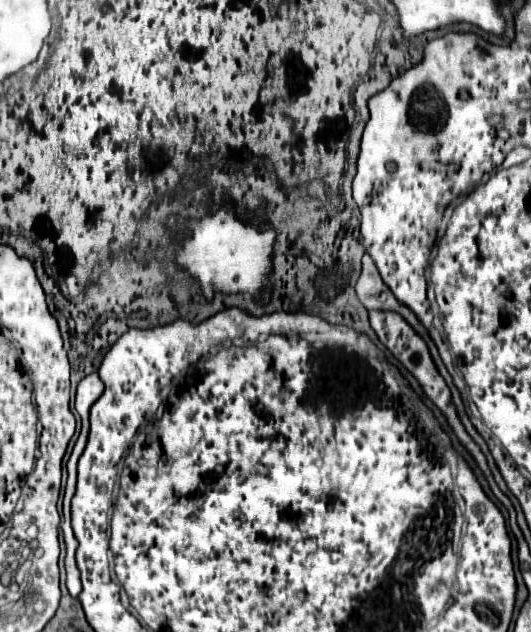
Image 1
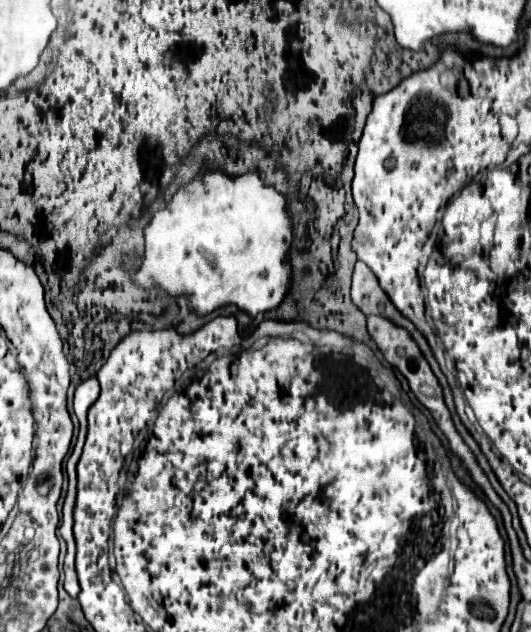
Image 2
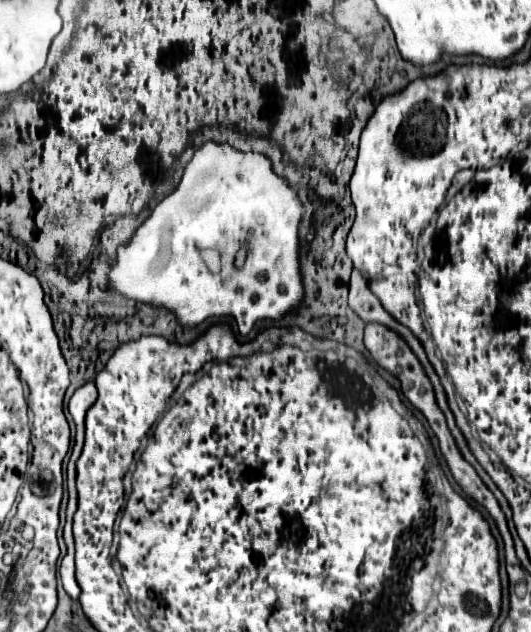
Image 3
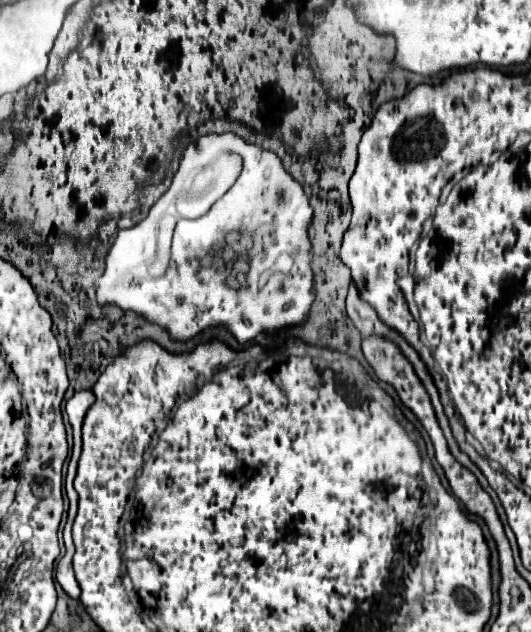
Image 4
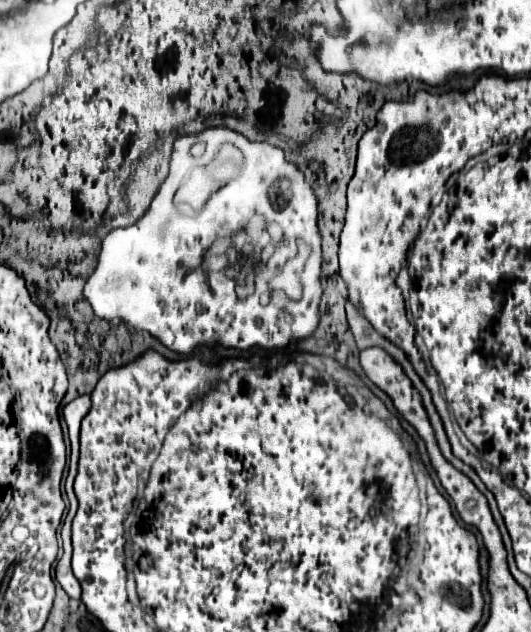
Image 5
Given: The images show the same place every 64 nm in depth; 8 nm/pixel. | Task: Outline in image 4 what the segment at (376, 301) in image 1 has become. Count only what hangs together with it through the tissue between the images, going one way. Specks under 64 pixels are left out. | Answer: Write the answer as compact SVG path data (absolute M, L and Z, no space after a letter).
M354 280L350 282L350 292L348 292L348 300L346 300L346 310L348 310L348 316L354 320L356 328L360 330L362 338L378 332L378 334L382 334L382 336L386 336L386 338L392 340L394 330L392 330L392 328L386 328L386 326L382 324L382 320L378 320L378 314L374 312L374 308L370 308L370 306L360 298Z

